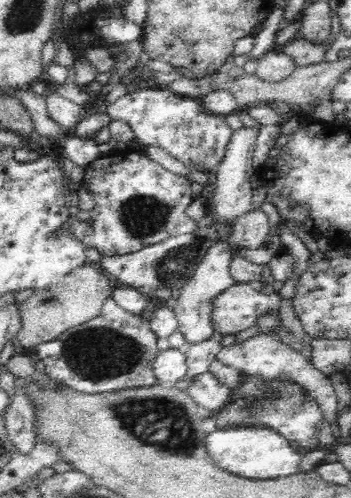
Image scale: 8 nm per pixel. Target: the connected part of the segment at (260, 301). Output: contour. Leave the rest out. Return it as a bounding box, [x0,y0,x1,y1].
[213,283,281,335]

